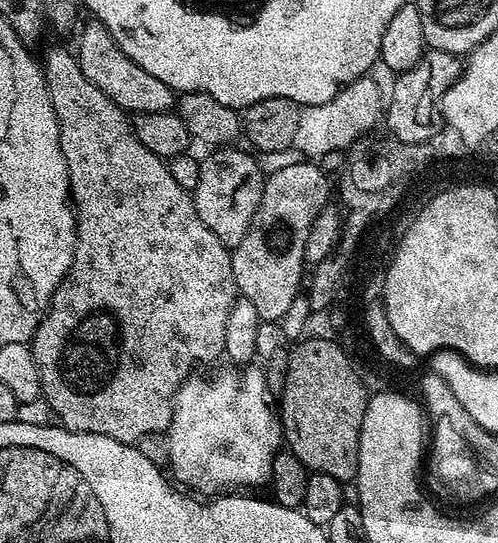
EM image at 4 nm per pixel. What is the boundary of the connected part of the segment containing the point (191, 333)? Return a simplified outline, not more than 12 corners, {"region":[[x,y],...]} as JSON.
{"region":[[41,68],[73,263],[29,342],[64,429],[138,443],[224,356],[231,249],[85,79]]}

